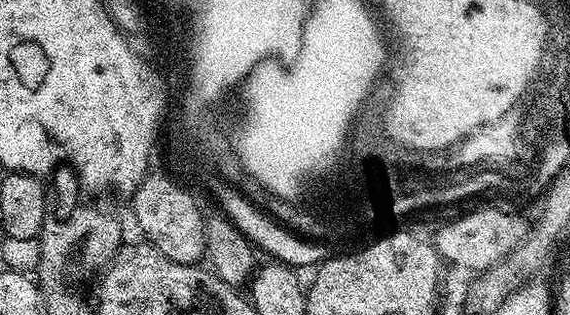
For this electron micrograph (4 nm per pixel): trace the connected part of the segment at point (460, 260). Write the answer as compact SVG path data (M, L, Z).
M472 209L453 221L448 221L436 233L434 244L436 254L445 262L457 265L460 269L472 269L471 271L483 271L490 268L494 263L502 260L507 253L512 252L530 232L530 225L527 225L516 213L507 213L504 209Z

